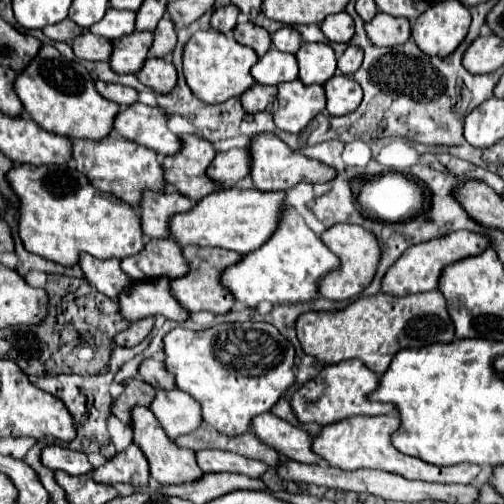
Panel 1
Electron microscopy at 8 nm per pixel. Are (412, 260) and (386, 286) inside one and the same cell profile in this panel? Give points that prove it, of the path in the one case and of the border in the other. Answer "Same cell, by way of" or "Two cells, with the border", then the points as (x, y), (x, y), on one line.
Same cell, by way of (396, 272)

